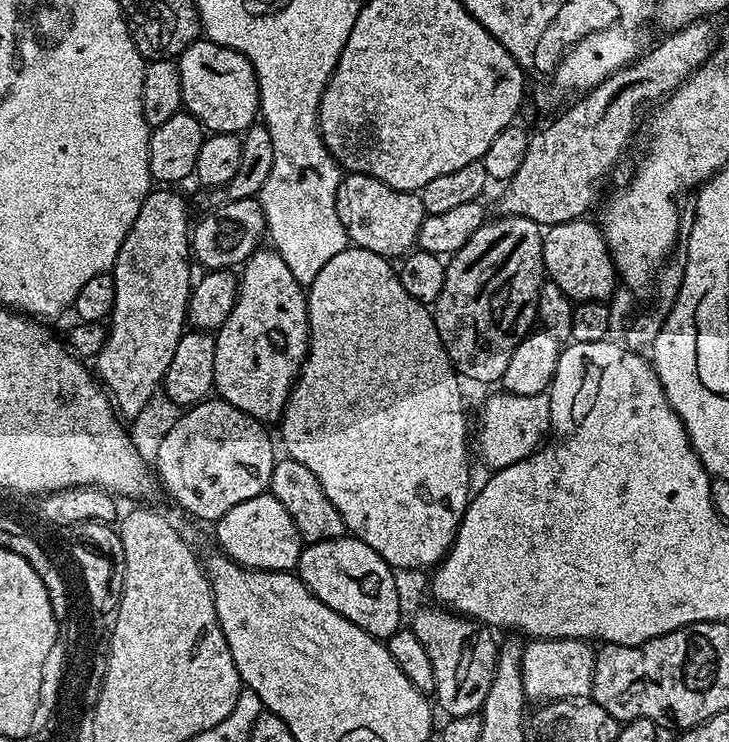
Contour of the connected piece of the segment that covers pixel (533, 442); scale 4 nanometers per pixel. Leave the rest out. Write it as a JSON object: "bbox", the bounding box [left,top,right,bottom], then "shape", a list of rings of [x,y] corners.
{"bbox":[480,390,550,470],"shape":[[[503,390],[497,393],[485,402],[484,413],[480,416],[480,460],[488,470],[514,466],[514,462],[541,447],[550,432],[550,402],[547,395],[515,396]]]}

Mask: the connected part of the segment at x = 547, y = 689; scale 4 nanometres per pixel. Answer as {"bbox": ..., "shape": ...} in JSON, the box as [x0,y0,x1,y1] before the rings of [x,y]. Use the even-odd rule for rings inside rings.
{"bbox":[522,639,596,701],"shape":[[[529,639],[522,654],[522,686],[529,701],[583,700],[591,697],[596,653],[587,640]]]}

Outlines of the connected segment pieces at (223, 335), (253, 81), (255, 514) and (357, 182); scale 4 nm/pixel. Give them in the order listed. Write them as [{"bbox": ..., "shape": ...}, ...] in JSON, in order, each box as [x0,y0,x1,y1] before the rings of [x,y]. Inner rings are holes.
[{"bbox":[214,246,308,422],"shape":[[[268,246],[253,252],[244,261],[242,271],[234,310],[215,333],[214,388],[219,399],[238,406],[255,420],[276,422],[284,414],[288,395],[308,357],[306,288]]]},{"bbox":[178,38,260,134],"shape":[[[201,38],[192,43],[187,50],[178,57],[180,77],[182,78],[182,108],[190,113],[209,133],[231,132],[243,134],[257,123],[260,116],[260,91],[258,78],[251,62],[233,48],[223,48],[213,40]]]},{"bbox":[215,494,302,572],"shape":[[[271,494],[246,498],[246,502],[238,502],[234,510],[226,510],[222,518],[215,521],[216,540],[220,543],[219,551],[231,560],[237,560],[244,568],[261,568],[267,572],[292,572],[299,565],[302,541],[298,534],[298,526],[294,526],[294,518],[286,514],[286,506],[278,502]]]},{"bbox":[336,172,426,258],"shape":[[[348,172],[341,179],[336,209],[349,241],[355,247],[389,258],[400,258],[413,251],[426,215],[417,193],[394,190],[386,186],[386,182],[378,182],[378,178],[361,172]]]}]

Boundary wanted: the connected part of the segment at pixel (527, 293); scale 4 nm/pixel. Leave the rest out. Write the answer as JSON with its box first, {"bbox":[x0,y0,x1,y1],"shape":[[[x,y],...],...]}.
{"bbox":[434,215,546,385],"shape":[[[501,215],[500,220],[489,219],[447,261],[442,282],[442,294],[438,294],[434,305],[436,329],[442,338],[442,346],[465,381],[477,380],[480,384],[495,385],[506,374],[506,362],[522,338],[533,331],[537,323],[538,294],[546,283],[542,242],[544,232],[541,225],[530,218]]]}

